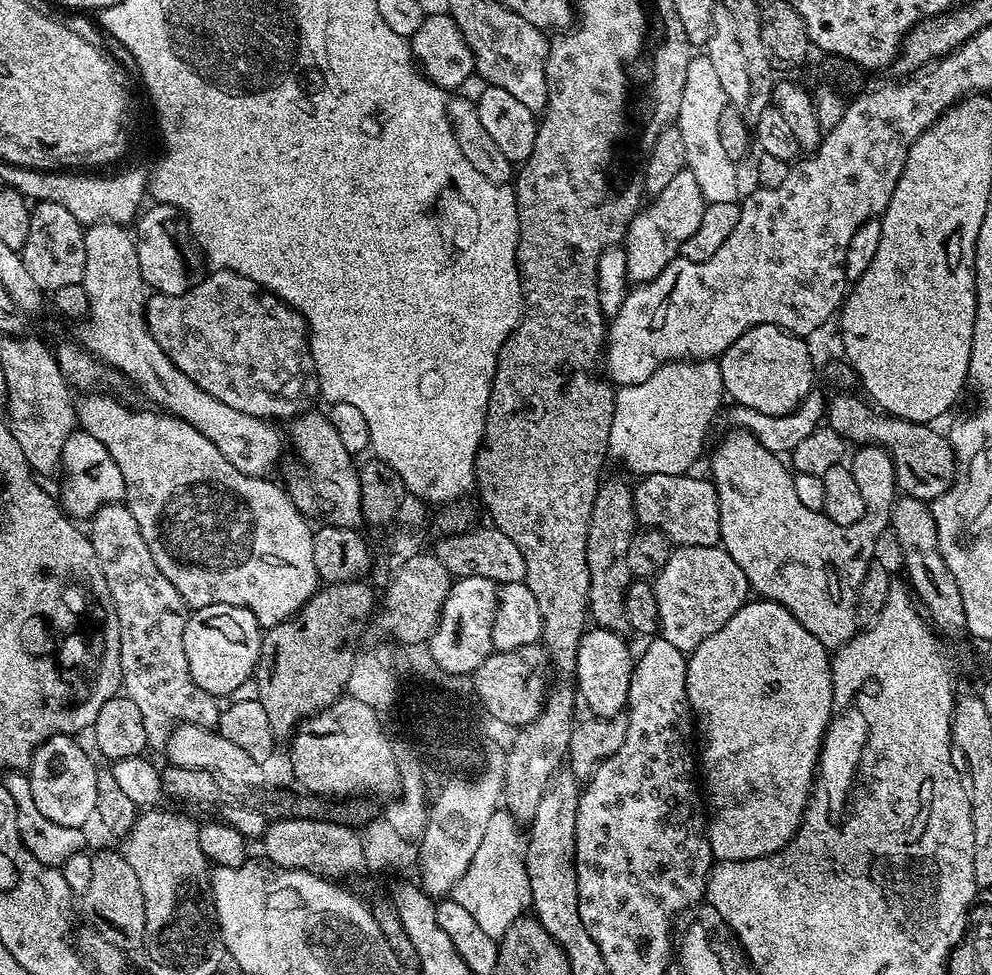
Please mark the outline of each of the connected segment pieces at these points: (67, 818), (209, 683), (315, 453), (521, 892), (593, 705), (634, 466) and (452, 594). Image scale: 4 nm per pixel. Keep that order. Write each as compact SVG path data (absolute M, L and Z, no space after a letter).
M52 736L44 742L34 754L32 767L27 773L28 789L32 791L34 806L38 806L50 822L84 828L87 820L93 819L96 810L98 768L92 765L91 758L74 741L72 736Z
M229 604L195 609L184 627L186 662L192 680L211 696L231 697L242 682L253 679L260 662L262 629L250 610Z
M318 426L318 436L312 432L308 436L308 440L302 438L299 446L302 446L304 453L300 456L306 456L304 474L294 482L286 482L286 491L291 496L294 506L303 512L305 517L321 516L324 524L333 524L339 528L356 528L359 521L363 521L365 516L360 505L360 477L358 475L357 465L352 465L354 460L353 453L346 450L346 446L342 446L342 438L338 438L338 430L334 430L334 426Z
M497 809L490 816L490 824L486 826L486 834L474 858L451 891L458 906L464 907L470 918L478 922L478 927L494 938L504 936L512 923L525 915L530 904L528 871L524 865L526 840L523 835L519 836L516 827L518 822L510 811Z
M593 627L585 631L580 640L574 683L583 707L585 704L589 708L587 711L593 716L613 716L628 707L634 652L632 656L624 639L619 632L608 632L604 628Z
M680 362L665 367L646 382L621 387L616 392L616 409L610 426L611 459L621 460L640 478L650 474L685 475L699 458L708 427L716 416L720 400L712 395L725 395L716 362Z
M461 576L453 583L440 611L440 623L428 637L426 647L442 672L457 678L475 672L476 667L494 650L492 627L496 617L497 585L486 578Z

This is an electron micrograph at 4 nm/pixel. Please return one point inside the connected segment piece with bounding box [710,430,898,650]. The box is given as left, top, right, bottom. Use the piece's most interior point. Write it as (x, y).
(801, 559)

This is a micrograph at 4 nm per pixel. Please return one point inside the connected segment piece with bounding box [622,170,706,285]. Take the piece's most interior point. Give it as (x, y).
(654, 237)

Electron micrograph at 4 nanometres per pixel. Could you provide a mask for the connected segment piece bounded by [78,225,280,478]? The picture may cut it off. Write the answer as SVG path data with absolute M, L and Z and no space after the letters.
M94 225L85 231L84 245L86 274L83 286L88 299L88 314L79 325L78 340L85 351L91 352L97 361L108 363L122 375L129 376L156 403L153 405L186 421L210 438L239 472L267 477L280 454L280 432L272 425L275 423L262 416L242 414L242 410L234 410L226 406L226 402L210 398L210 394L190 382L190 378L170 362L162 346L154 342L154 334L150 334L148 319L144 317L149 293L140 273L135 235L125 225Z

